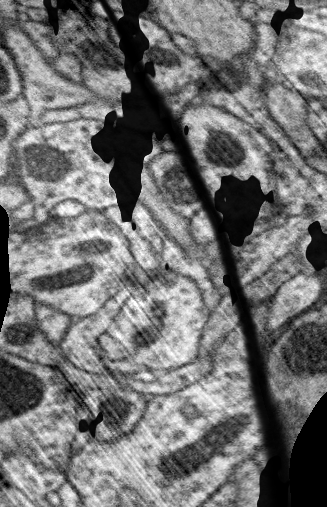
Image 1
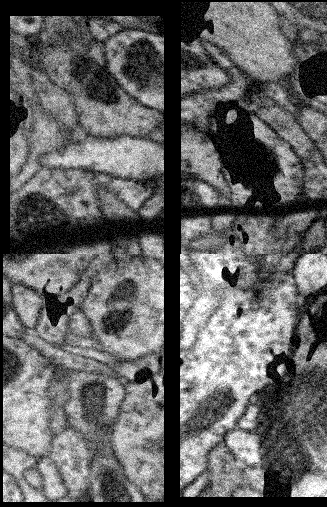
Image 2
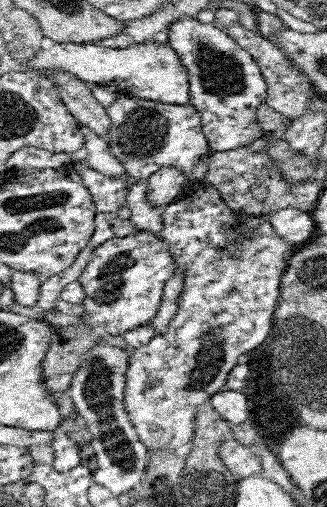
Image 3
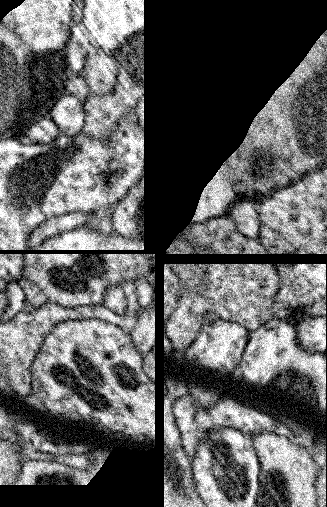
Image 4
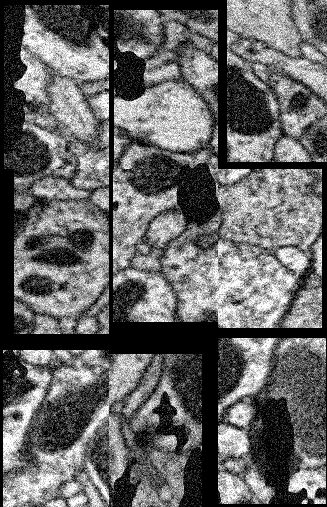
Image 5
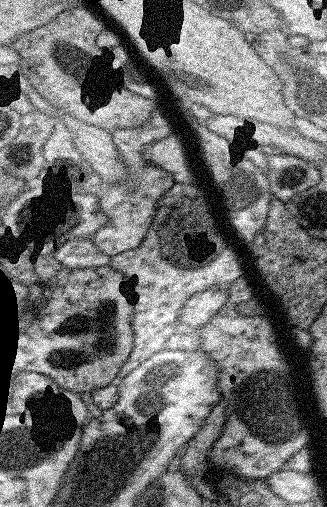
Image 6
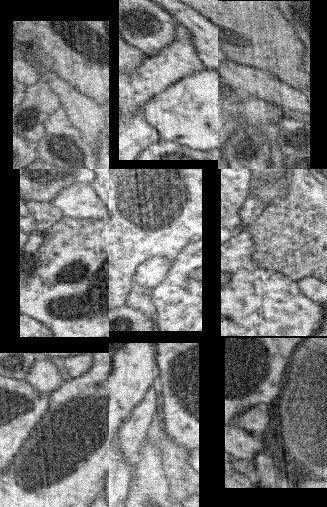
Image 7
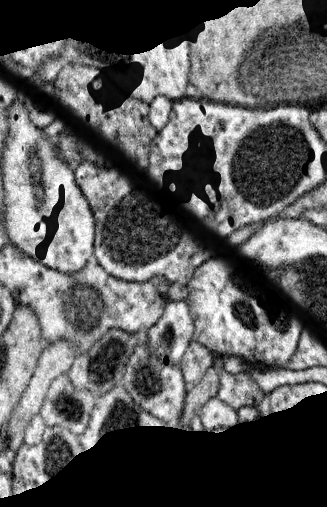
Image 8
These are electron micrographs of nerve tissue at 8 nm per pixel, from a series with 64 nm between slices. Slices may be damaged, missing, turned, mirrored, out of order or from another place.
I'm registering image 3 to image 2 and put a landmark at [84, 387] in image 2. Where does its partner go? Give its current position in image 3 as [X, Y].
[87, 356]

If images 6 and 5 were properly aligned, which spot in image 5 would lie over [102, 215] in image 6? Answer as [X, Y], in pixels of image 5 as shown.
[64, 159]

